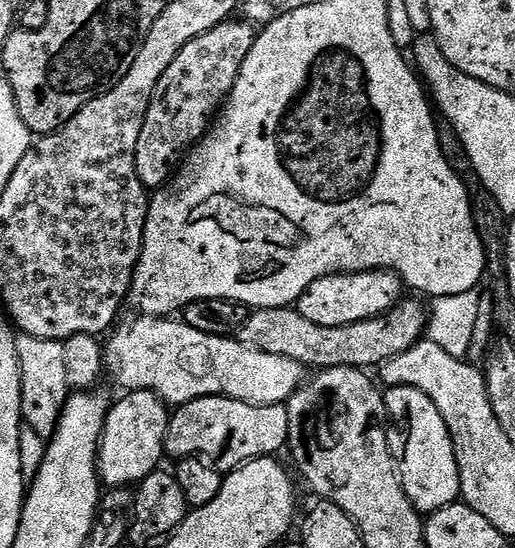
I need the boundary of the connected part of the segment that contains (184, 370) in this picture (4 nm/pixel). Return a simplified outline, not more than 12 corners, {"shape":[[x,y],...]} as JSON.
{"shape":[[133,316],[104,345],[121,390],[282,405],[305,366]]}

